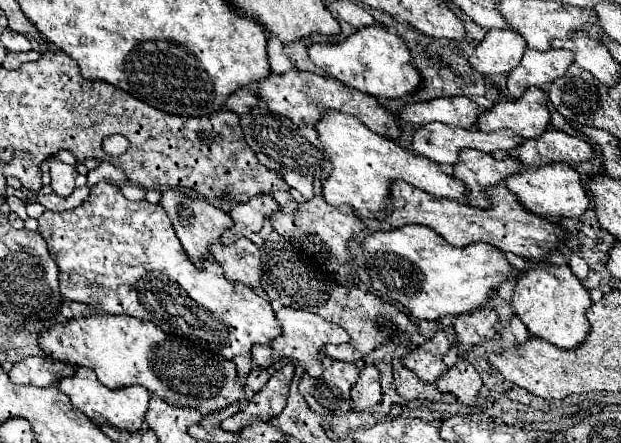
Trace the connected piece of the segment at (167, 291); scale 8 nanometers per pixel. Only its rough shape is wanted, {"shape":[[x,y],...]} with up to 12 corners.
{"shape":[[106,180],[38,232],[64,298],[252,370],[264,296]]}

